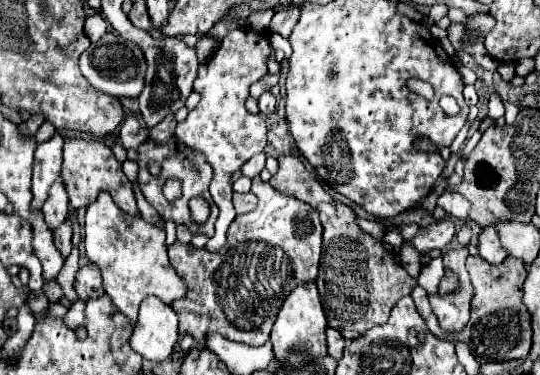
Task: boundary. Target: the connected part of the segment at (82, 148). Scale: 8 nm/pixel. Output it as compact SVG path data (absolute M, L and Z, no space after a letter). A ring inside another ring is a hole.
M65 138L65 148L63 148L63 172L61 172L63 186L69 194L69 206L73 210L81 206L89 206L91 202L97 200L99 192L109 192L115 200L115 204L127 212L127 214L139 214L135 206L135 196L133 196L133 184L129 178L123 174L121 164L113 156L111 148L101 142L101 140L83 140L83 138Z

